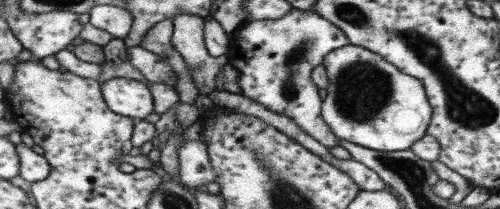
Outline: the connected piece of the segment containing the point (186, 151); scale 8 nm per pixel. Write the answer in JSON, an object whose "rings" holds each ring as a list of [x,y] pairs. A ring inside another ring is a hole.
{"rings":[[[184,139],[177,150],[178,183],[194,191],[196,186],[214,180],[214,172],[201,140]]]}

